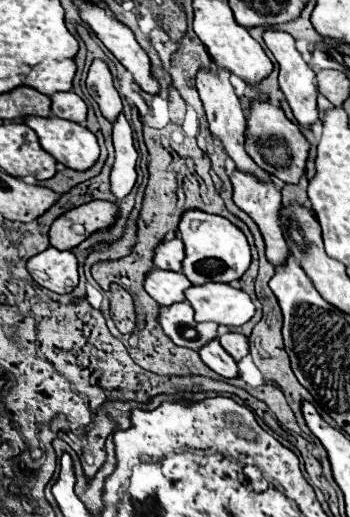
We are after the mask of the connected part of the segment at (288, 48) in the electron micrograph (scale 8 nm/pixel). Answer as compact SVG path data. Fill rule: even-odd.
M266 29L264 35L262 35L266 47L272 51L272 55L276 57L278 61L278 67L280 67L280 73L278 73L278 83L280 83L280 89L284 91L286 95L286 101L292 109L292 115L294 119L302 125L302 127L312 127L314 121L320 119L320 111L318 111L318 105L316 105L316 95L318 95L318 85L316 85L316 73L310 69L310 65L302 59L302 55L296 51L294 47L294 39L292 35L288 35L286 31L280 31L280 29Z

